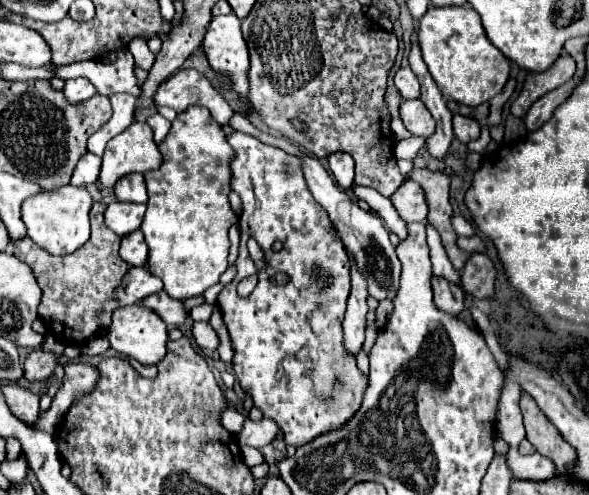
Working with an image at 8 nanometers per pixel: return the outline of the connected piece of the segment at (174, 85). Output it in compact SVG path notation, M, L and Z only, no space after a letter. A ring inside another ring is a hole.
M179 68L163 80L153 96L155 106L169 106L175 112L185 112L189 106L203 106L221 126L233 116L233 108L225 102L221 92L195 68Z

